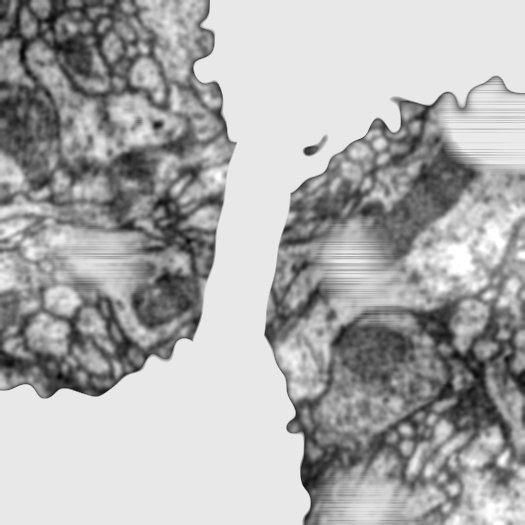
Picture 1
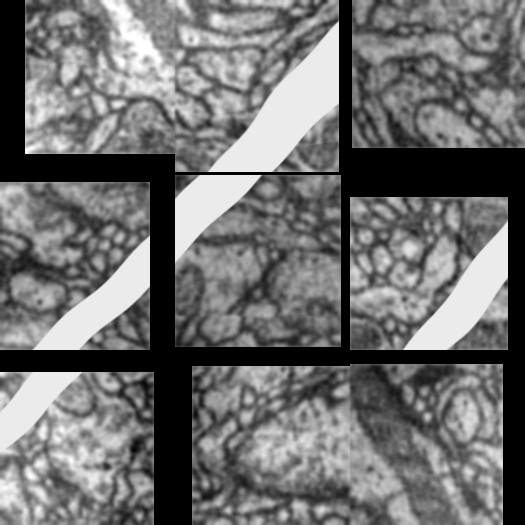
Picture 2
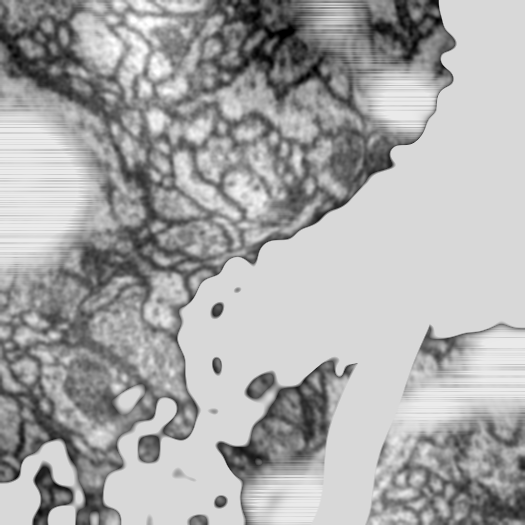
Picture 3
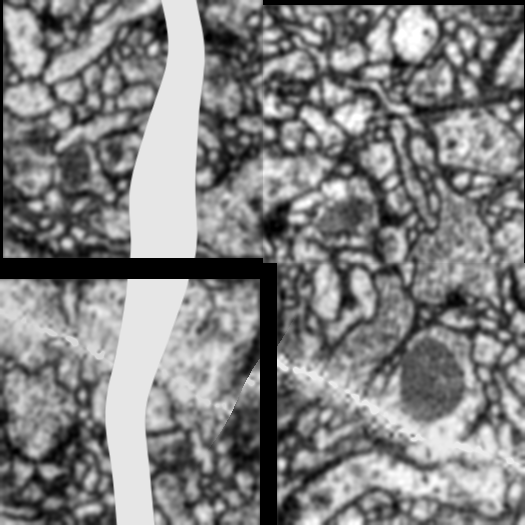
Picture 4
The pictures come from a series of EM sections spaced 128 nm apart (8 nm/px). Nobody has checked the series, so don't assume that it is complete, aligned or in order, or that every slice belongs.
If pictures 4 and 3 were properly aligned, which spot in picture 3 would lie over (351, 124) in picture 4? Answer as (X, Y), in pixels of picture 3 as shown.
(181, 162)

